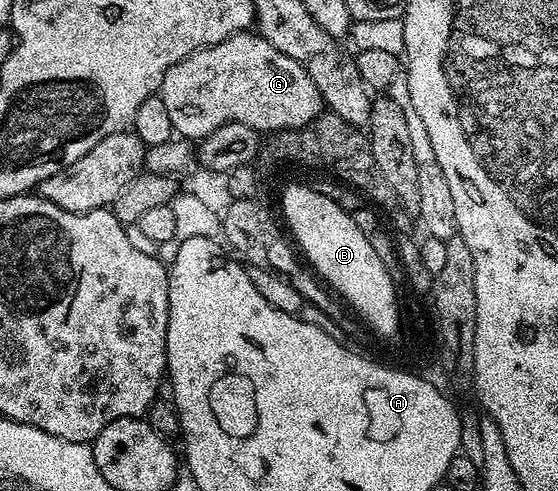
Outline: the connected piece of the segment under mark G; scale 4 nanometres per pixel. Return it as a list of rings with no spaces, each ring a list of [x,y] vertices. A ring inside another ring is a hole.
[[[259,33],[232,35],[213,47],[187,55],[166,73],[158,94],[170,113],[175,134],[189,141],[199,141],[227,123],[250,125],[261,133],[289,131],[312,123],[322,111],[322,100],[310,73],[294,57],[286,57],[286,53],[274,49]]]

